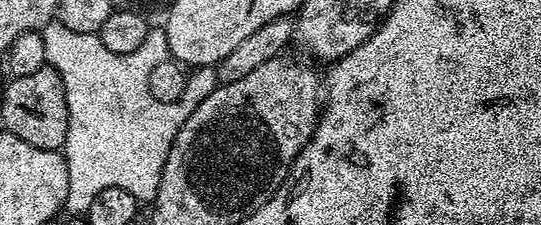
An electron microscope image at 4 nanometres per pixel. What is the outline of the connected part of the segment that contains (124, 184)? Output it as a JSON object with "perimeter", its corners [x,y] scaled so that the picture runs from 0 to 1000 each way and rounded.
{"perimeter":[[[105,80],[76,129],[76,147],[87,289],[102,302],[111,329],[126,453],[126,613],[118,644],[126,738],[124,911],[161,916],[185,844],[201,831],[237,844],[257,898],[281,898],[292,858],[311,667],[333,560],[348,542],[355,489],[362,489],[362,471],[370,471],[370,453],[403,387],[407,360],[401,316],[394,298],[357,307],[340,382],[340,418],[331,444],[294,453],[290,436],[281,436],[274,400],[274,329],[281,329],[283,302],[296,276],[316,262],[305,120],[279,120],[266,187],[259,187],[259,204],[244,222],[244,240],[207,240],[207,222],[192,204],[187,156],[170,142],[148,151],[140,133],[126,133],[126,116],[118,116]]]}

